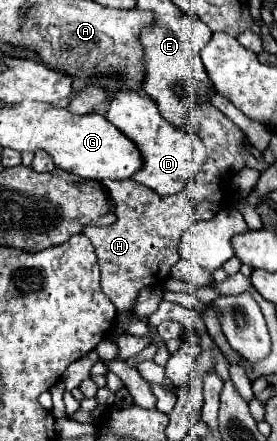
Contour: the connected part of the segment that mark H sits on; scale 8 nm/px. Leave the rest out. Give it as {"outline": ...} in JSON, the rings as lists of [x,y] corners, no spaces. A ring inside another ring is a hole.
{"outline":[[[209,104],[209,108],[197,106],[197,110],[191,110],[185,128],[205,144],[211,156],[207,157],[202,171],[197,173],[191,182],[187,182],[179,194],[159,196],[157,192],[133,180],[103,180],[103,188],[107,190],[109,198],[115,200],[117,222],[107,228],[95,228],[95,226],[83,228],[83,234],[91,240],[99,258],[101,288],[119,312],[133,312],[135,300],[143,288],[157,286],[167,280],[171,266],[179,260],[181,234],[193,222],[209,220],[225,208],[221,206],[225,198],[226,203],[232,198],[224,195],[225,190],[220,190],[220,179],[224,175],[225,178],[229,178],[231,174],[237,174],[239,170],[245,168],[245,156],[243,156],[245,134],[213,104]],[[201,110],[209,114],[199,116]],[[201,118],[203,122],[207,120],[207,126],[203,124],[203,128],[201,128]]]}

